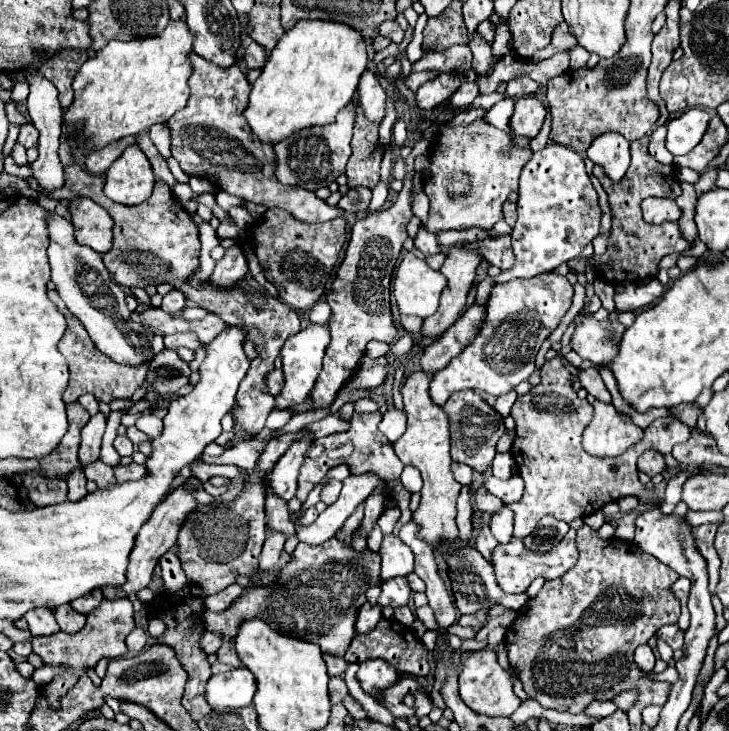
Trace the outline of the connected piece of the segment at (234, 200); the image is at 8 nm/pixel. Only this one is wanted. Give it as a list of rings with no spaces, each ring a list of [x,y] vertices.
[[[220,190],[216,194],[216,202],[225,211],[228,211],[228,209],[230,207],[233,207],[233,206],[240,206],[240,207],[245,206],[245,200],[244,199],[242,199],[241,197],[226,193],[225,191],[222,191],[222,190]]]

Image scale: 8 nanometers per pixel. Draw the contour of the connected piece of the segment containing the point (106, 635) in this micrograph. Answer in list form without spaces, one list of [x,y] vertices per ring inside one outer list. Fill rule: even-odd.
[[[104,599],[104,603],[100,605],[100,611],[94,611],[92,615],[88,615],[88,621],[84,625],[82,631],[68,635],[58,631],[56,635],[48,635],[48,637],[34,637],[32,645],[34,645],[34,653],[42,657],[44,663],[48,665],[68,665],[72,667],[72,675],[58,675],[52,683],[48,683],[48,687],[44,687],[44,693],[48,693],[52,703],[58,703],[58,697],[64,695],[72,683],[76,683],[76,679],[84,673],[82,669],[86,667],[94,667],[102,657],[122,657],[128,653],[126,649],[126,635],[136,627],[134,623],[134,611],[132,611],[132,603],[128,599],[118,599],[118,601],[108,601]]]

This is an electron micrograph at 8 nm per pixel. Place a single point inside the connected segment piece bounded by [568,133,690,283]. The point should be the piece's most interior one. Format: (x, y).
(635, 248)

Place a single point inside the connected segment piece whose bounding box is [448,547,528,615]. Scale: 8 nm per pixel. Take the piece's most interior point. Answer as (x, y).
(475, 587)

